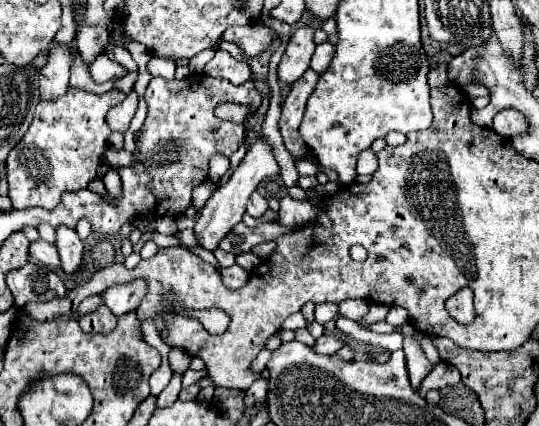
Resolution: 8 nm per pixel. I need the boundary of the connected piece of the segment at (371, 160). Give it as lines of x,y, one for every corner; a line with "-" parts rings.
365,149
359,153
357,159
357,173
359,175
373,175
377,171
377,157
371,149

